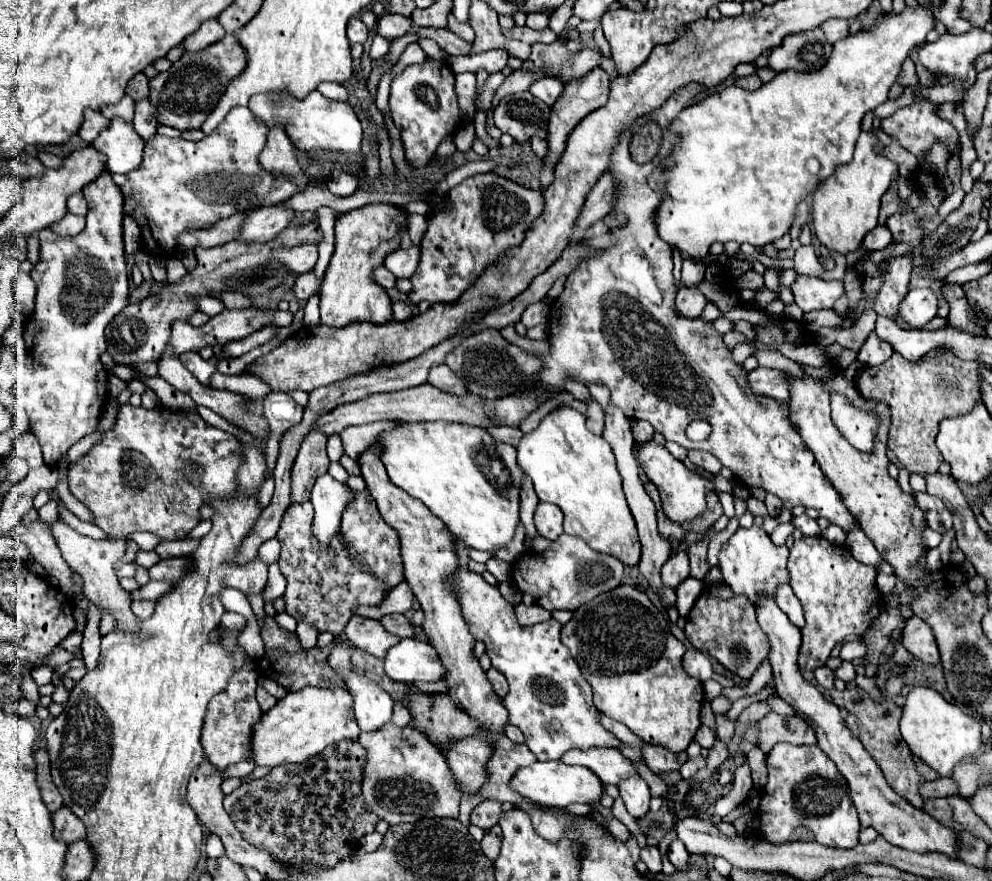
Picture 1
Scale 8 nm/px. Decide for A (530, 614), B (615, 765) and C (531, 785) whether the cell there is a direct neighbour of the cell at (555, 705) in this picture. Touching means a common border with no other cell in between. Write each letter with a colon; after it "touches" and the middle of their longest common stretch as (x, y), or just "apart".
A: touches (523, 624)
B: touches (587, 747)
C: touches (548, 760)

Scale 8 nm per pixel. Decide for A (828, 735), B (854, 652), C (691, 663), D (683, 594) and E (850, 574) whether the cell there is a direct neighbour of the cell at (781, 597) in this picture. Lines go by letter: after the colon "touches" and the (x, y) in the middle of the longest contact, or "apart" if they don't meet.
A: touches (785, 613)
B: apart
C: apart
D: apart
E: touches (800, 603)

